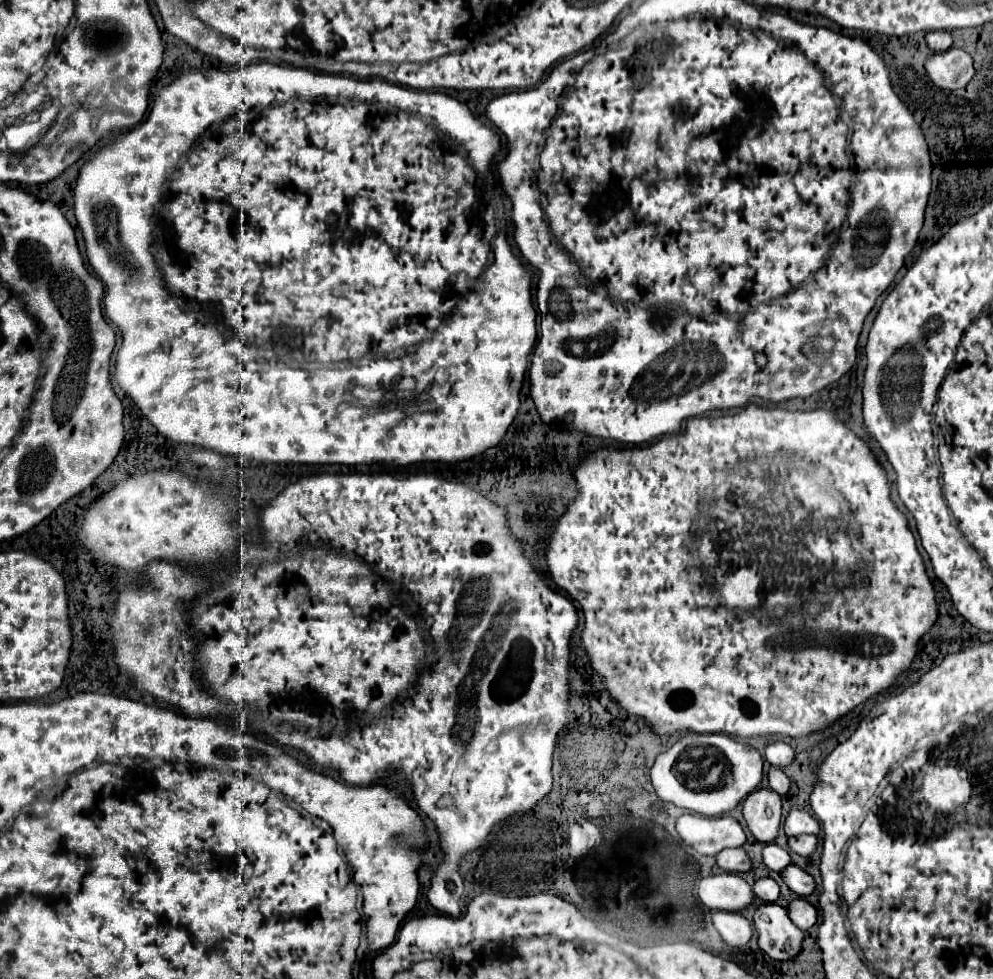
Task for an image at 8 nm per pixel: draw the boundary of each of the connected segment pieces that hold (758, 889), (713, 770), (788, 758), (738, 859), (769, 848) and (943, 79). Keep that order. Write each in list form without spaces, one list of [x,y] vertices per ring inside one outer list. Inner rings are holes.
[[[759,878],[753,884],[753,892],[763,902],[775,902],[779,898],[779,884],[773,878]]]
[[[683,734],[669,750],[661,752],[651,768],[651,782],[663,802],[701,816],[723,816],[757,790],[763,778],[761,754],[727,734]]]
[[[771,742],[771,744],[767,744],[767,748],[765,748],[765,758],[767,758],[769,764],[773,764],[773,766],[787,766],[787,764],[793,762],[795,752],[793,752],[793,748],[791,748],[789,744],[785,744],[785,742]]]
[[[727,848],[717,854],[717,866],[723,872],[749,872],[751,858],[743,848]]]
[[[765,844],[763,848],[763,864],[769,868],[769,870],[775,870],[775,872],[781,872],[787,864],[791,864],[791,856],[787,850],[779,848],[777,844]]]
[[[949,48],[945,52],[933,54],[925,62],[925,70],[931,82],[943,90],[963,88],[975,74],[971,56],[959,48]]]

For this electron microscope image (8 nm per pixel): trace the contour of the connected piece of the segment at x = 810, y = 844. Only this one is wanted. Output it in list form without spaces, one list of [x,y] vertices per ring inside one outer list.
[[[801,834],[801,836],[789,838],[787,844],[789,844],[789,848],[791,848],[793,852],[797,852],[799,856],[811,856],[811,854],[815,852],[815,846],[817,846],[817,836]]]

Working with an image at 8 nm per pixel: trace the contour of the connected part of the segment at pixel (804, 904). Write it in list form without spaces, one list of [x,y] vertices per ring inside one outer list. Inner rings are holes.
[[[805,898],[791,900],[787,906],[787,914],[791,914],[791,922],[803,932],[817,922],[817,910]]]

